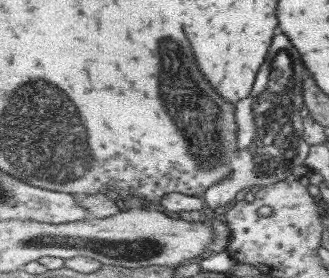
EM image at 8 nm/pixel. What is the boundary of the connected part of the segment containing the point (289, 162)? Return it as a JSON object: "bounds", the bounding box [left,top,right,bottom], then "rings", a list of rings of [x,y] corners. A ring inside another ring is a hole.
{"bounds":[203,34,310,211],"rings":[[[285,34],[275,36],[275,44],[271,46],[271,52],[267,56],[267,64],[263,64],[259,76],[255,79],[255,84],[251,95],[237,101],[237,123],[239,123],[239,158],[230,166],[230,173],[225,176],[223,182],[211,186],[206,190],[203,198],[206,204],[214,211],[219,208],[227,208],[231,202],[235,202],[237,194],[243,188],[252,188],[255,184],[275,184],[285,179],[293,173],[297,167],[305,164],[305,159],[310,154],[310,144],[305,140],[304,117],[301,116],[303,106],[306,106],[303,96],[303,60],[297,50],[293,50],[293,44],[287,40]]]}

